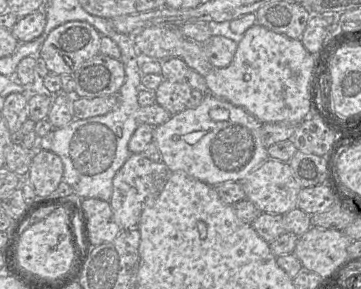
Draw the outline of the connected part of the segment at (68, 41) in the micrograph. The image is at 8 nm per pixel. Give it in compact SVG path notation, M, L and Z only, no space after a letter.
M69 21L54 28L42 44L37 57L44 60L49 72L72 74L85 61L100 53L101 34L83 21Z

